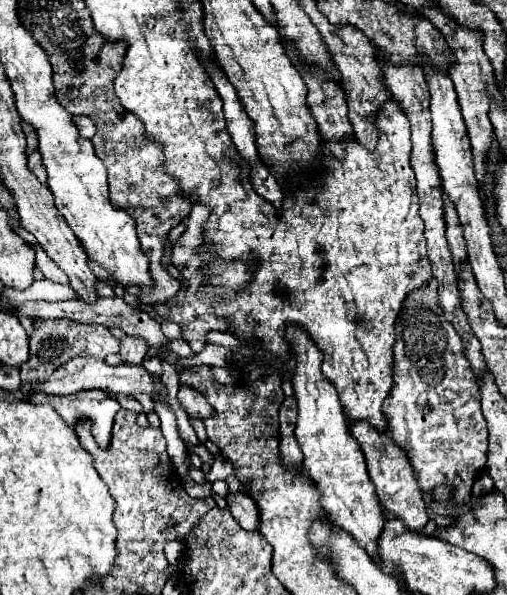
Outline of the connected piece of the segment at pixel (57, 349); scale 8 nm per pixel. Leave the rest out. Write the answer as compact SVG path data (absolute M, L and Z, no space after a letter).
M41 319L35 321L35 333L31 335L31 351L29 361L21 365L21 391L25 397L31 395L29 385L33 381L45 381L61 363L69 361L77 355L89 355L89 357L107 357L109 353L119 351L119 339L111 335L111 331L105 325L87 325L77 323L71 319Z

